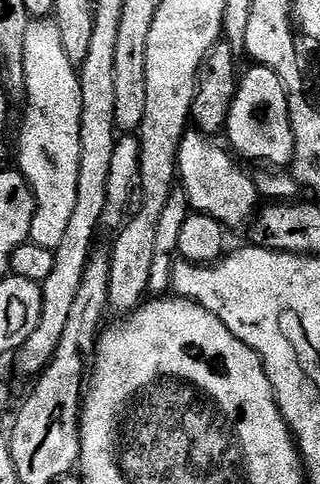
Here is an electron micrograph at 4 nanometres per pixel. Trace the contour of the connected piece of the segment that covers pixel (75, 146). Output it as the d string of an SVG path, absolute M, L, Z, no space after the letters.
M51 17L38 18L29 21L26 28L26 56L24 57L24 71L26 72L26 88L28 96L24 110L24 123L20 126L20 163L18 169L28 182L32 194L36 198L36 211L32 220L32 232L30 241L35 246L41 246L50 251L56 251L58 244L62 244L62 232L66 232L70 224L70 216L74 213L74 200L76 199L76 189L78 188L78 164L80 163L80 121L82 120L82 88L80 87L80 76L77 63L71 62L66 56L66 51L62 49L62 32L58 24Z

